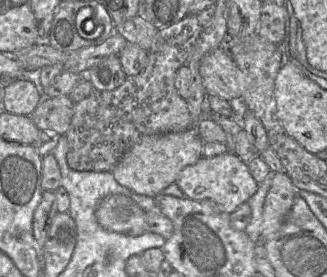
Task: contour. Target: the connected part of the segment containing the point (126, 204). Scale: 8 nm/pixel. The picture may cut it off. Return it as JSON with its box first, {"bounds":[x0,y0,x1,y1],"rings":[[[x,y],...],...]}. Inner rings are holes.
{"bounds":[95,194,173,239],"rings":[[[112,194],[106,196],[99,206],[96,209],[95,212],[96,219],[98,223],[108,231],[116,232],[116,233],[121,233],[124,235],[129,235],[129,236],[139,236],[147,232],[151,233],[157,233],[164,237],[165,239],[168,239],[171,237],[173,233],[173,224],[169,218],[167,218],[165,215],[163,215],[161,212],[158,211],[158,205],[156,203],[156,210],[152,211],[145,211],[141,207],[139,207],[133,199],[131,199],[128,196],[122,195],[122,194]]]}

